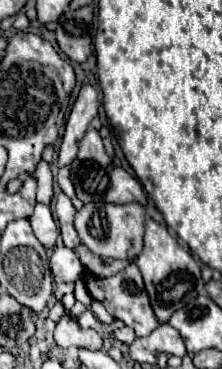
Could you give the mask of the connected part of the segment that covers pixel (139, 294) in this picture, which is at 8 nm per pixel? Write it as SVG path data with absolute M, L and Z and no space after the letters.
M129 263L125 269L117 271L111 277L99 277L93 271L85 269L83 271L83 281L87 285L89 295L95 301L99 301L107 309L107 313L111 313L115 319L121 319L125 325L133 327L135 333L137 333L137 337L147 337L155 327L159 327L159 321L155 319L155 315L151 311L149 297L147 297L141 273L139 273L139 269L137 269L135 263Z

